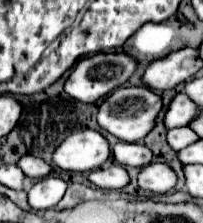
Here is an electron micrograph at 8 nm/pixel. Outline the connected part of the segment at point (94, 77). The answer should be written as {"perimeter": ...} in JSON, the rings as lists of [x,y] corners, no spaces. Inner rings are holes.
{"perimeter":[[[94,53],[80,59],[70,69],[64,93],[82,103],[106,97],[110,89],[126,83],[136,69],[136,61],[124,53]]]}

